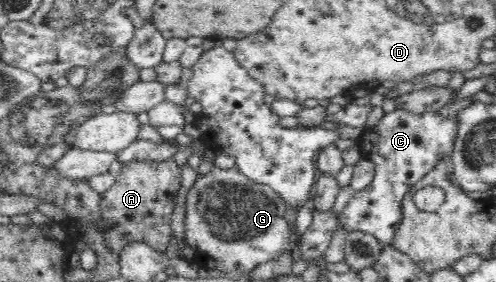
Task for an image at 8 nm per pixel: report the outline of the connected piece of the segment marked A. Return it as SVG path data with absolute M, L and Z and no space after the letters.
M174 159L161 162L133 161L129 164L124 164L115 175L114 185L109 187L102 196L100 207L102 222L108 224L107 228L102 230L105 247L111 249L111 253L117 253L120 256L126 246L140 242L149 245L152 249L165 252L171 242L171 238L174 237L171 225L181 181L181 166L177 165Z

